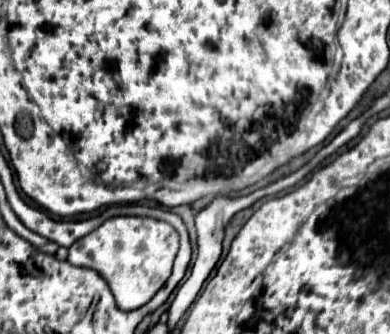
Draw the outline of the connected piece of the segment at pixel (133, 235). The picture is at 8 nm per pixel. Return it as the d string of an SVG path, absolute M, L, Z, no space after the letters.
M115 216L77 240L69 248L69 262L97 270L107 280L117 306L129 312L147 304L167 282L177 250L179 234L171 224L145 216Z

